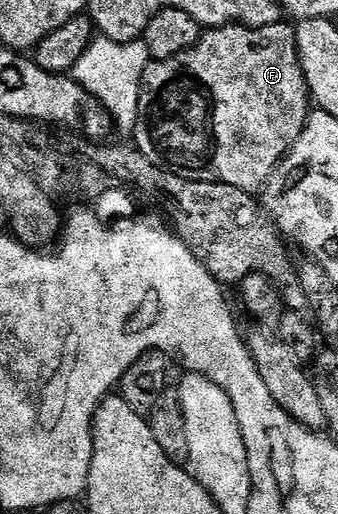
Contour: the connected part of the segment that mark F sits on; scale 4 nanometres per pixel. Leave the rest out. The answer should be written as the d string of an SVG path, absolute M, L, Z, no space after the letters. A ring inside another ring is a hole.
M282 21L272 23L266 27L254 28L240 25L211 27L202 34L195 45L191 45L191 49L187 49L170 59L158 59L150 62L141 78L137 124L131 128L131 135L134 139L132 139L132 142L135 144L137 151L143 153L143 157L147 157L147 161L151 161L162 167L164 171L170 171L184 179L235 185L235 189L243 189L250 193L260 192L268 179L273 176L273 170L281 164L285 154L295 145L299 133L303 133L305 122L311 114L309 87L305 83L299 53L297 52L297 32L292 26L288 27L287 23Z

